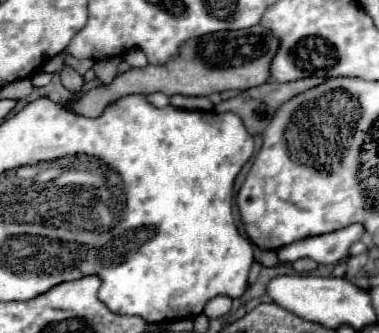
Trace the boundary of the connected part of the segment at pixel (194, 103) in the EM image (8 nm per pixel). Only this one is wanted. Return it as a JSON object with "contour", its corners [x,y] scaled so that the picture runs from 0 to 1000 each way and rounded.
{"contour":[[[459,285],[449,291],[449,309],[470,327],[512,327],[512,333],[554,333],[565,315],[549,291],[480,291]]]}

